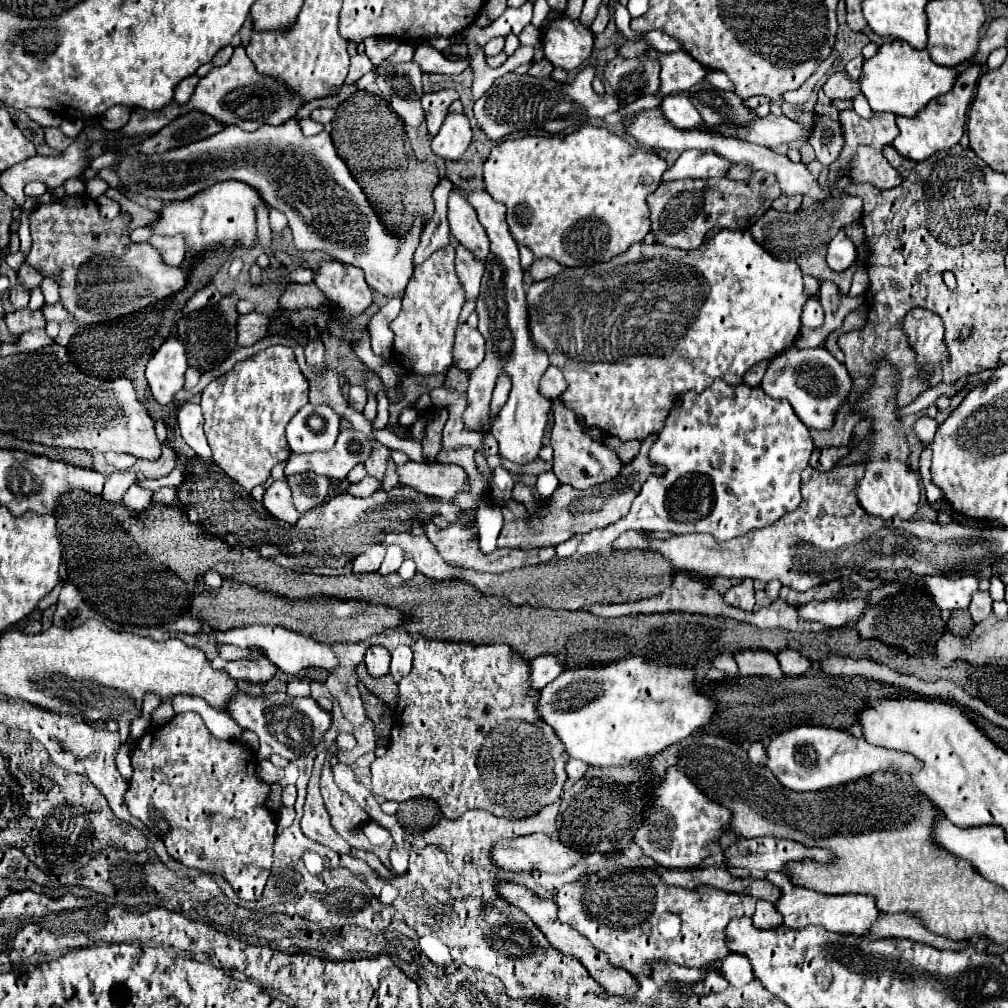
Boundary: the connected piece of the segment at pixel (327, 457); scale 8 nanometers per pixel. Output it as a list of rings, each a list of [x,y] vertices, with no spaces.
[[[343,429],[339,433],[339,439],[335,443],[335,449],[329,453],[309,453],[309,455],[291,455],[285,475],[303,473],[303,471],[315,471],[325,477],[345,479],[347,473],[369,459],[373,451],[371,439],[355,429]]]

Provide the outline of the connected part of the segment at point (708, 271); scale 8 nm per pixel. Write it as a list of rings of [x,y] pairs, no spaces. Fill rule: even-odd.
[[[723,229],[715,237],[711,237],[711,243],[701,245],[699,249],[693,251],[679,251],[675,247],[665,247],[665,245],[647,245],[645,247],[629,247],[627,253],[621,253],[613,257],[611,261],[597,263],[591,267],[569,267],[563,269],[559,275],[549,277],[547,281],[533,283],[529,287],[527,303],[529,307],[529,329],[535,343],[543,345],[547,349],[551,365],[559,367],[569,383],[567,391],[559,397],[571,411],[579,415],[579,419],[585,421],[587,427],[597,427],[609,435],[617,435],[623,441],[629,439],[647,439],[651,433],[659,433],[659,429],[665,423],[665,417],[669,413],[669,407],[689,389],[701,391],[713,383],[713,379],[721,377],[727,383],[741,383],[743,375],[749,367],[753,367],[759,361],[771,359],[777,353],[781,353],[789,343],[795,341],[799,327],[801,327],[801,313],[803,305],[807,303],[809,295],[805,293],[803,287],[803,273],[793,261],[781,261],[771,257],[761,245],[757,245],[751,237],[749,231],[729,231]]]

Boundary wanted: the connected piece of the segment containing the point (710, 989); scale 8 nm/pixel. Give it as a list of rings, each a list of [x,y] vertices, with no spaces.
[[[709,973],[709,977],[705,979],[705,981],[701,981],[701,983],[697,983],[695,987],[679,987],[679,991],[681,993],[687,993],[687,995],[707,995],[707,993],[719,993],[719,991],[723,991],[725,987],[727,987],[729,983],[723,979],[723,977],[719,977],[717,973]]]

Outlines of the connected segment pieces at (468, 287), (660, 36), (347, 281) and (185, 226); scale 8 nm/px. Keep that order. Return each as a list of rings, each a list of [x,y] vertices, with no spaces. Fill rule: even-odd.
[[[459,245],[457,257],[455,257],[455,267],[457,267],[457,275],[459,275],[459,279],[465,287],[467,299],[477,299],[481,277],[483,277],[483,271],[485,271],[485,261],[475,259],[475,255],[469,249]]]
[[[655,29],[655,31],[649,31],[649,33],[647,33],[645,37],[641,37],[641,39],[649,41],[651,47],[657,49],[657,51],[661,51],[661,53],[673,53],[673,51],[681,49],[681,41],[679,41],[679,39],[667,35],[667,33],[663,33],[663,31],[657,31],[657,29]]]
[[[323,263],[315,273],[315,285],[331,299],[331,307],[337,307],[341,313],[359,315],[373,301],[363,271],[353,265]]]
[[[223,181],[185,201],[173,201],[173,205],[161,211],[161,219],[157,225],[151,227],[151,231],[153,235],[183,233],[187,239],[187,247],[195,253],[203,253],[205,249],[211,249],[217,243],[223,243],[227,249],[233,249],[233,245],[237,243],[249,251],[257,233],[255,205],[265,203],[253,187],[241,181]]]

